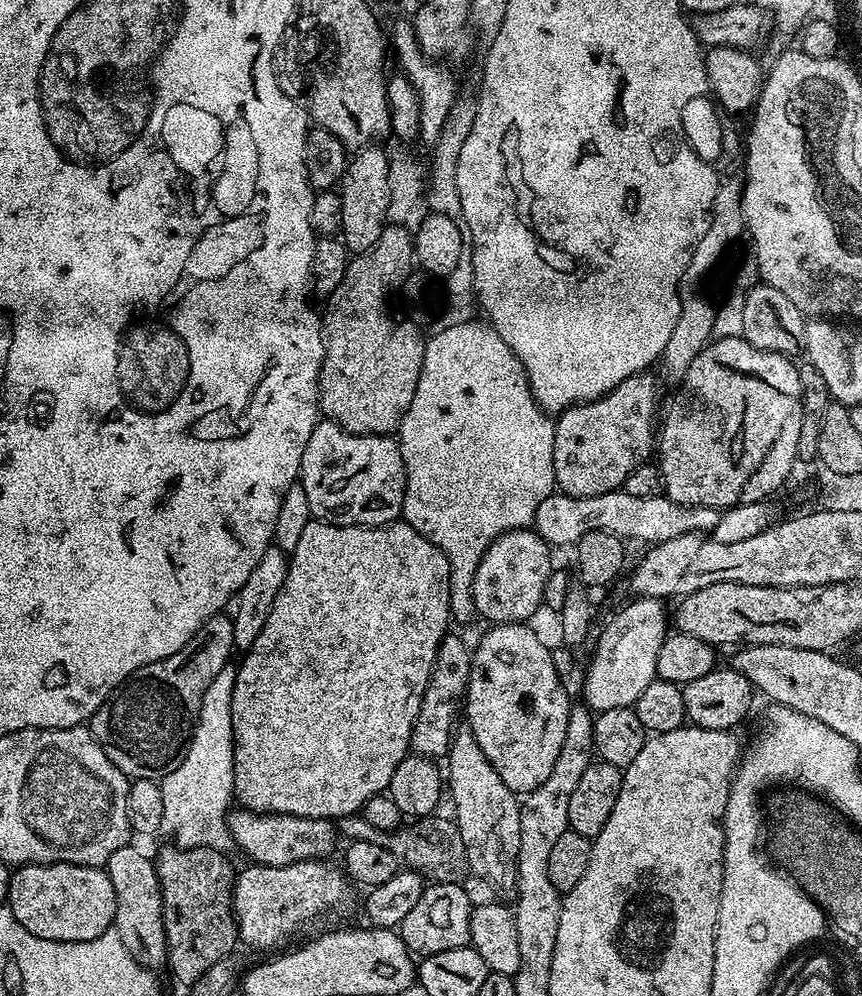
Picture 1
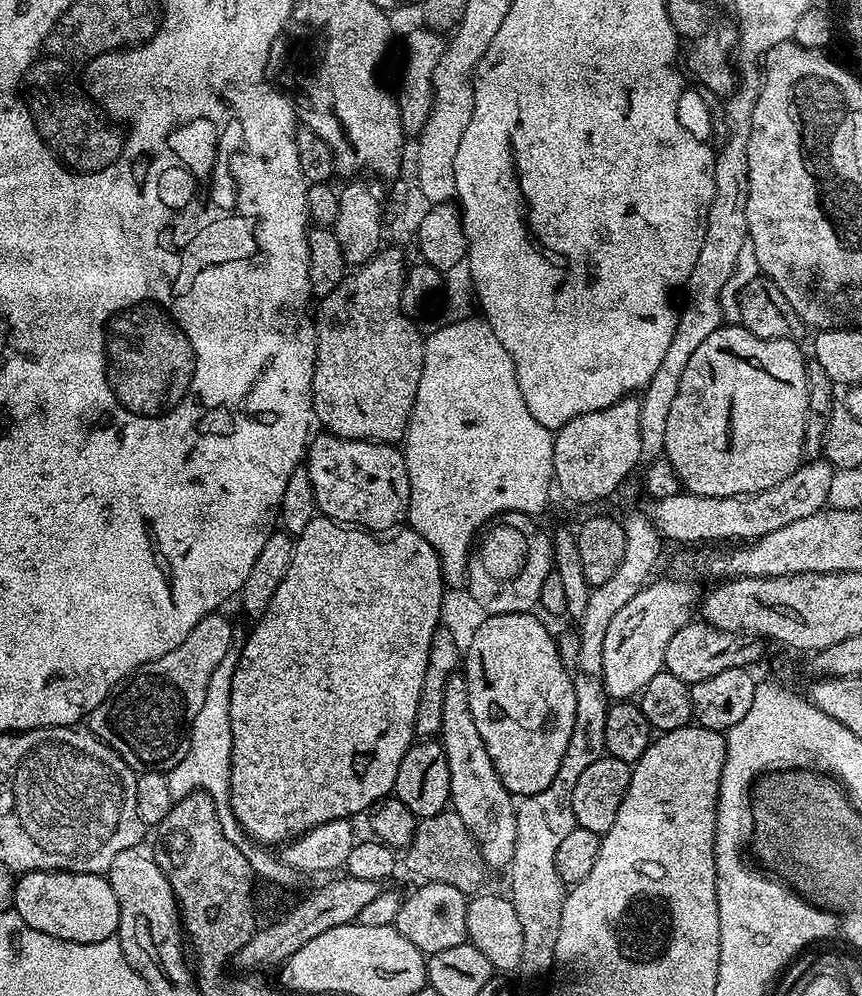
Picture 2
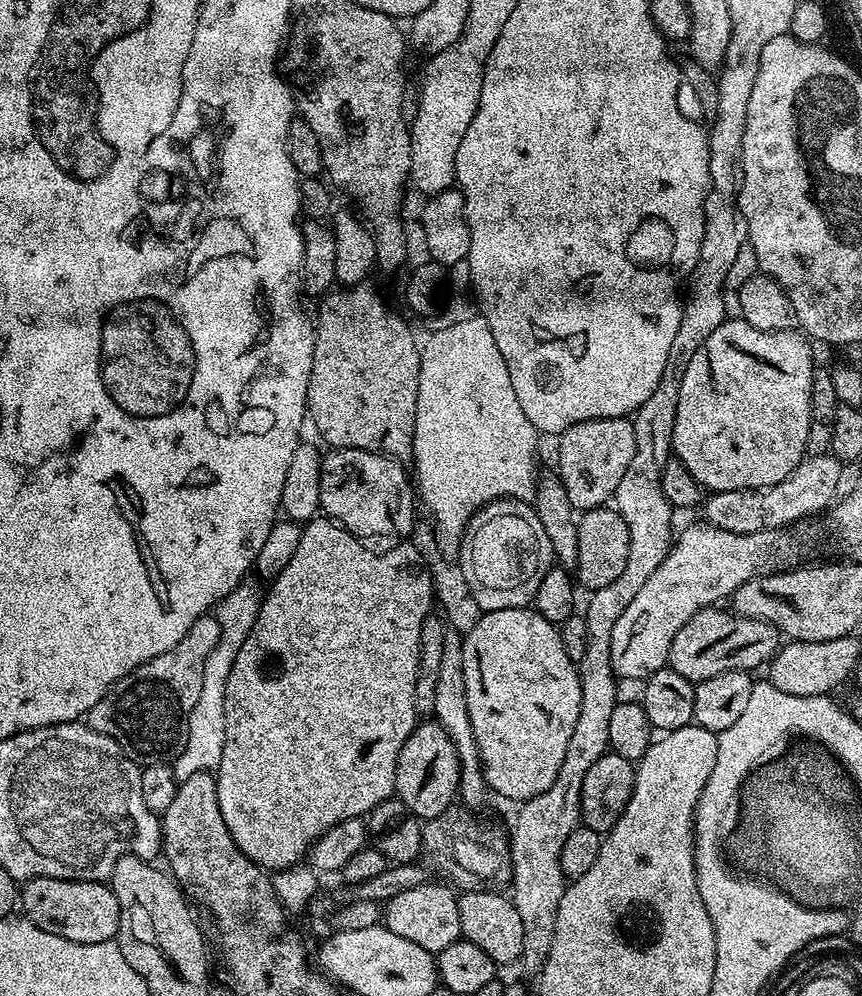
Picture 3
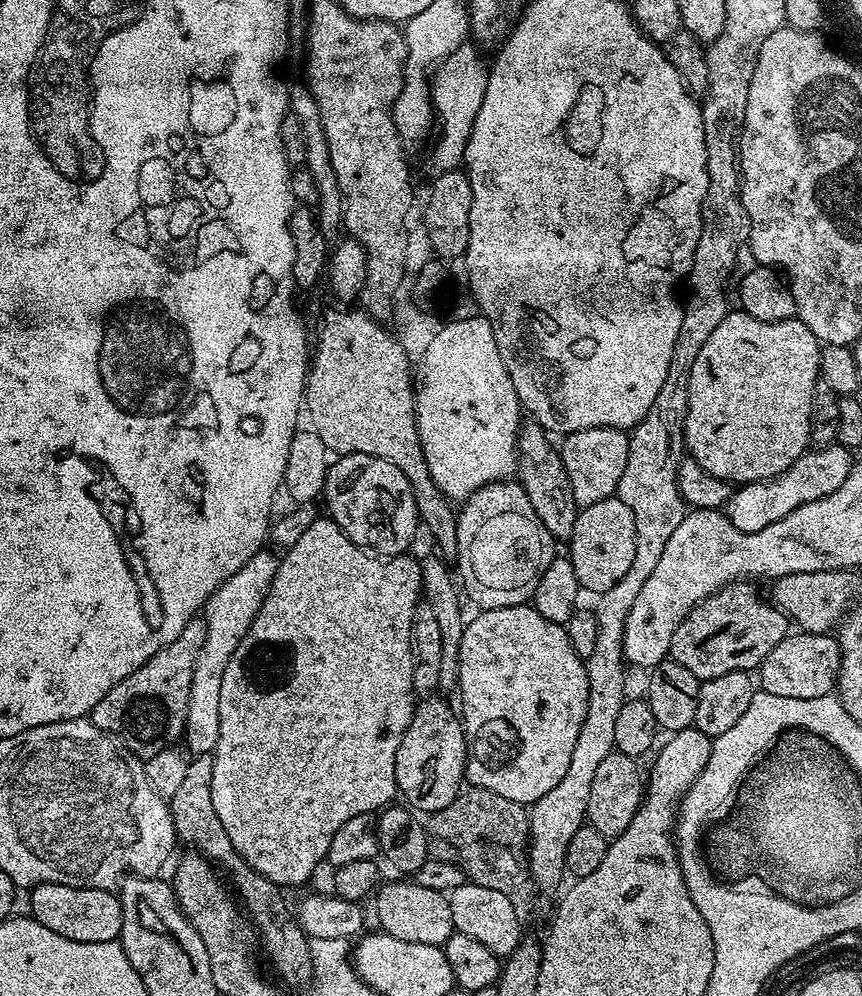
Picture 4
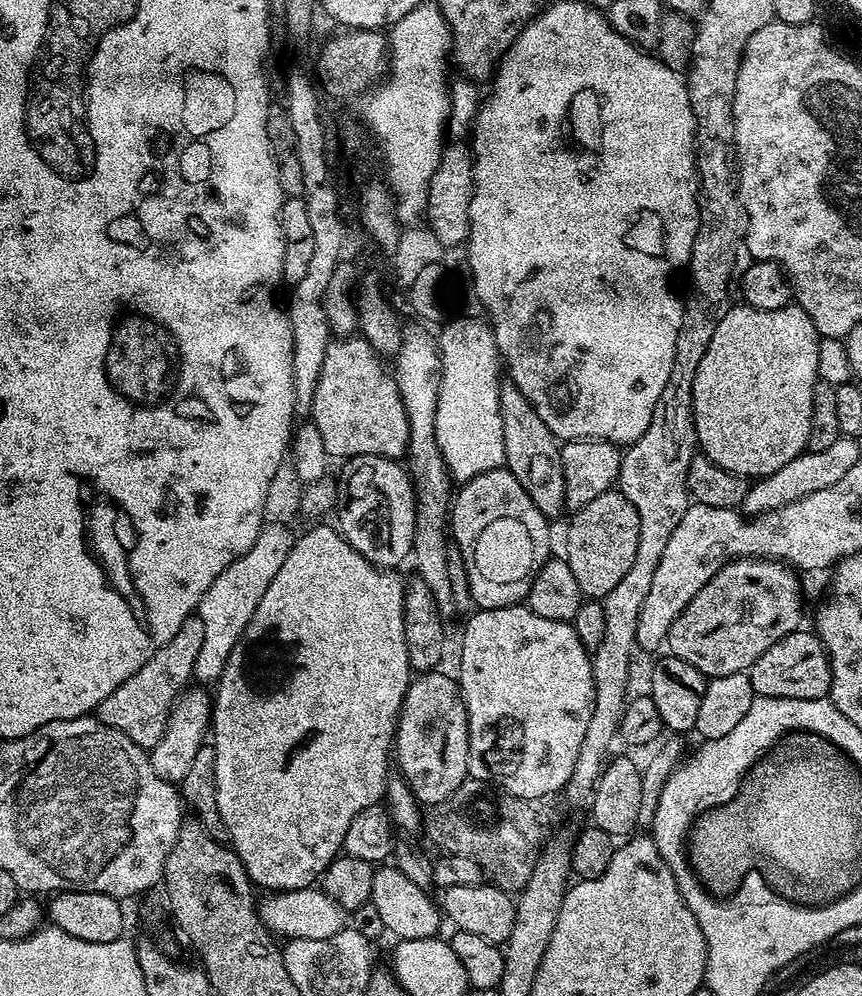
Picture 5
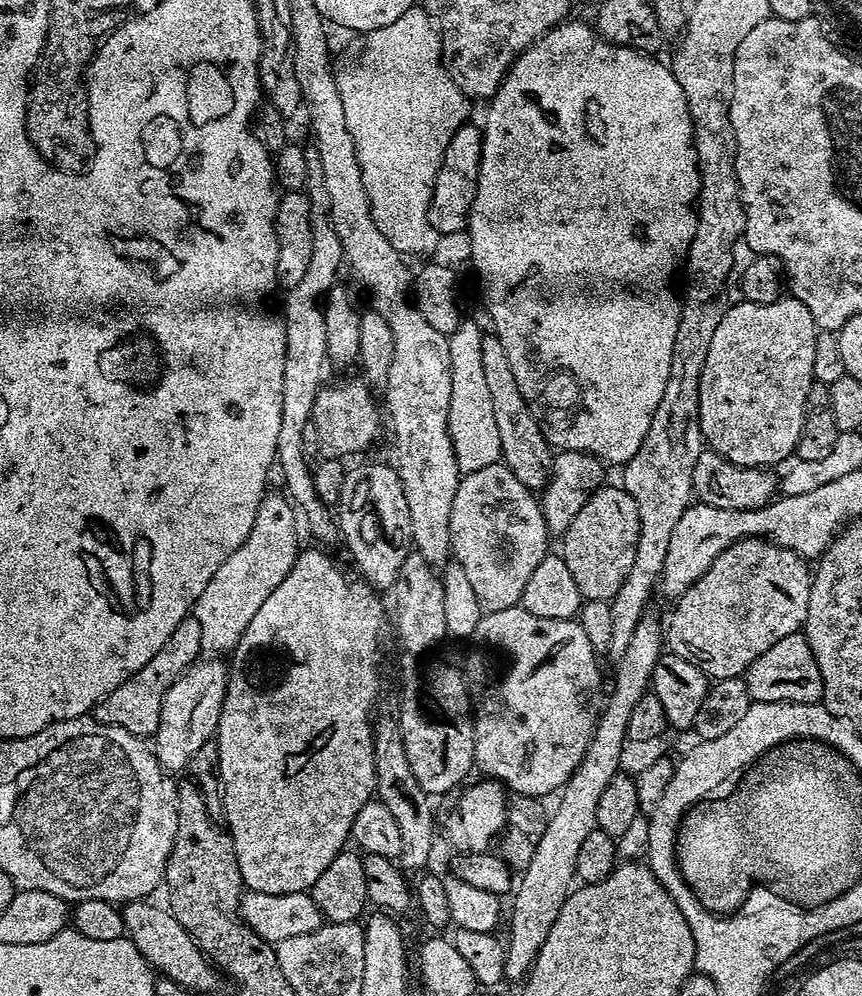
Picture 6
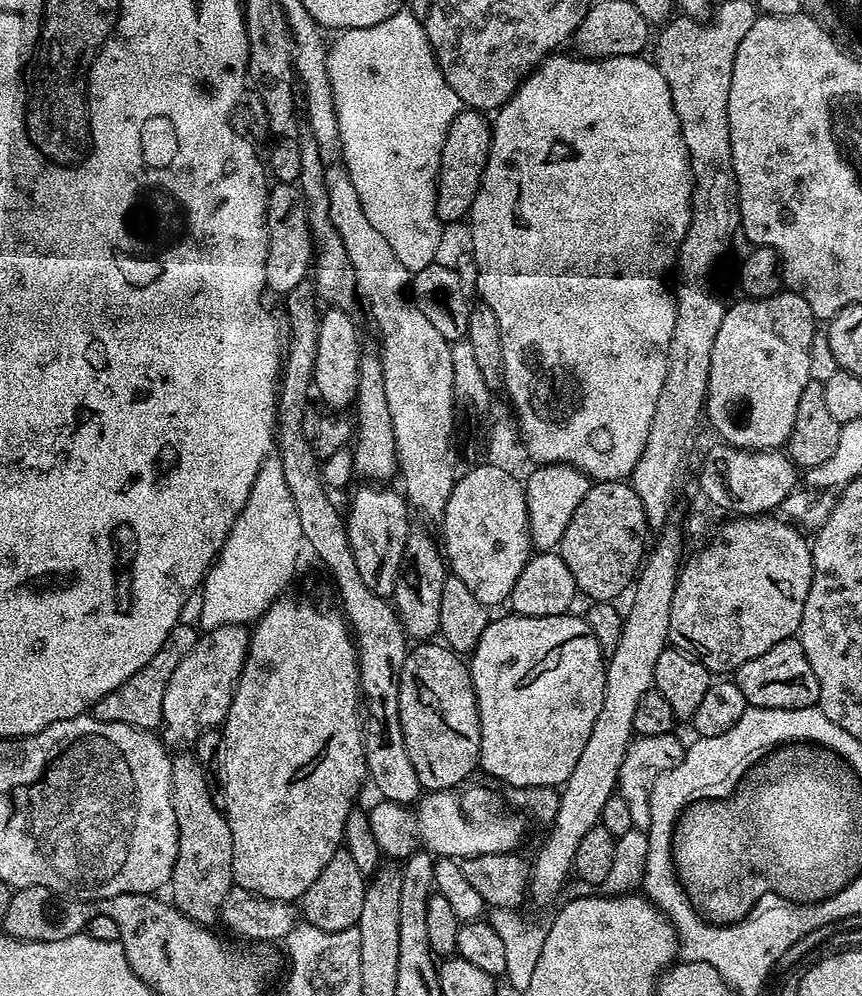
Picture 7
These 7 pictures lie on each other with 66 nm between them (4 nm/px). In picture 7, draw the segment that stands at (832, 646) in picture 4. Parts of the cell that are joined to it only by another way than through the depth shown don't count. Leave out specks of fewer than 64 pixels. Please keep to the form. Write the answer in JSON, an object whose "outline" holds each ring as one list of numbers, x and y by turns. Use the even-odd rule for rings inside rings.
{"outline":[[789,638,778,642,770,650,758,654,758,658,748,660,735,669,734,679,742,694,753,708,810,708,819,701,820,687,818,678,802,650,799,639]]}

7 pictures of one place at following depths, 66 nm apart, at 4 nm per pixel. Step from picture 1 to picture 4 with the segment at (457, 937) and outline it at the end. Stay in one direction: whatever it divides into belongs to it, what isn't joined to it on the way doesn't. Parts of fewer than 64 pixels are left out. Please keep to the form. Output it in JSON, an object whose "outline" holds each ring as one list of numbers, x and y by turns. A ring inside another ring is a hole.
{"outline":[[396,878,389,884,381,883,374,893,376,900,376,920,379,931,390,934,394,938,402,938,402,942,422,942,422,946,443,946,454,931,454,918,450,918,450,902,445,893,438,890,426,890,426,886,418,886,411,879]]}

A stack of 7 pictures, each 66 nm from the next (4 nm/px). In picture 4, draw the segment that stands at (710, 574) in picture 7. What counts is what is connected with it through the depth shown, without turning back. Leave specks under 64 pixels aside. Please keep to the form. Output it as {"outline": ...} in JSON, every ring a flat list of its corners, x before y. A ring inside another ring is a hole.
{"outline":[[733,582,719,588,714,595,706,598,674,630,674,638,670,649,671,659,678,661,690,674,694,674,702,682,710,678,718,678,718,674,730,674,731,672,748,672,759,669,760,663,782,642,782,638,789,635,790,621,775,604,766,602,756,593,752,582]]}

